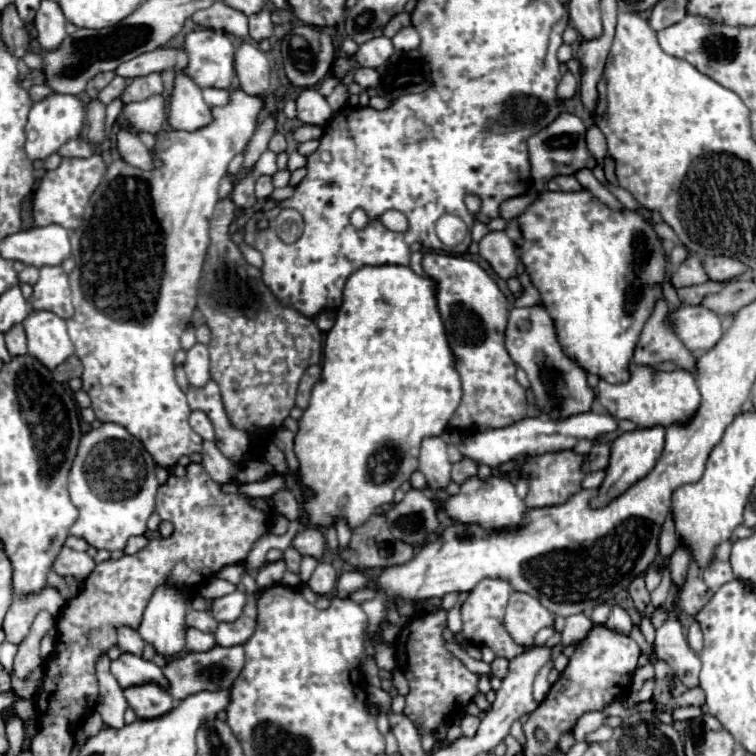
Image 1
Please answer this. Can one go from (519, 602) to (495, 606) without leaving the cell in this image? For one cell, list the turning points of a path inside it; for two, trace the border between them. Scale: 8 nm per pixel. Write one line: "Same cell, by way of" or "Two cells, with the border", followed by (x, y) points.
Two cells, with the border (514, 591), (506, 603), (504, 625), (515, 642), (531, 645), (534, 637), (543, 628), (553, 627)

